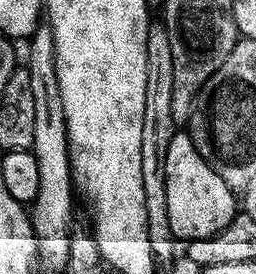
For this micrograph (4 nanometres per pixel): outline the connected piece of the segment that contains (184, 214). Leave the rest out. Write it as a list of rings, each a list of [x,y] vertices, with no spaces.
[[[175,132],[172,136],[164,176],[168,188],[168,224],[172,224],[175,239],[211,238],[233,220],[236,213],[235,191],[206,163],[204,156],[200,156],[189,133]]]

